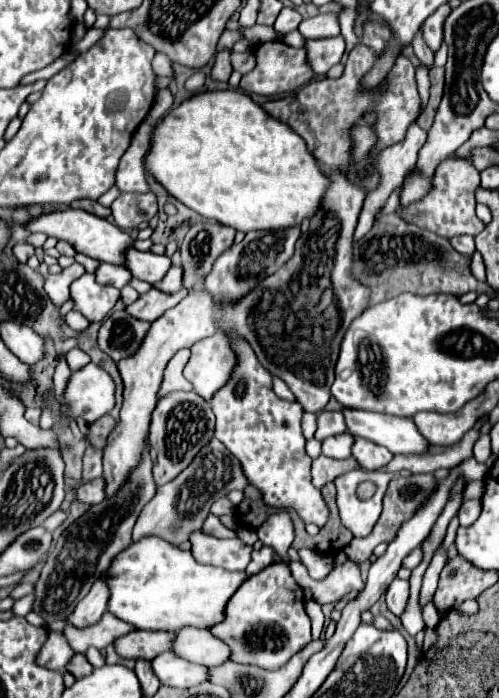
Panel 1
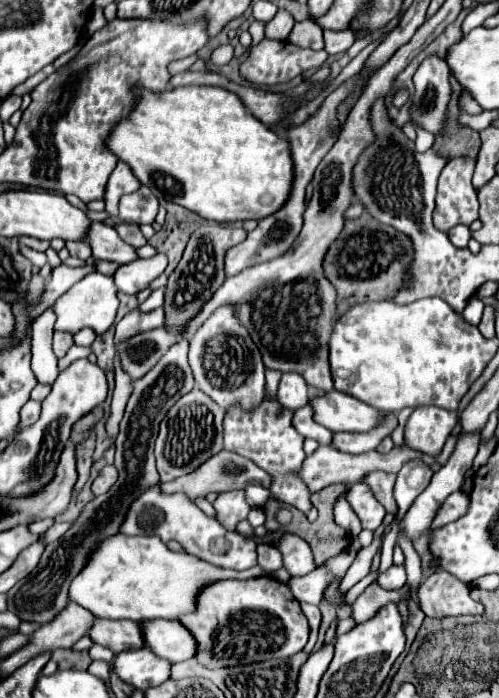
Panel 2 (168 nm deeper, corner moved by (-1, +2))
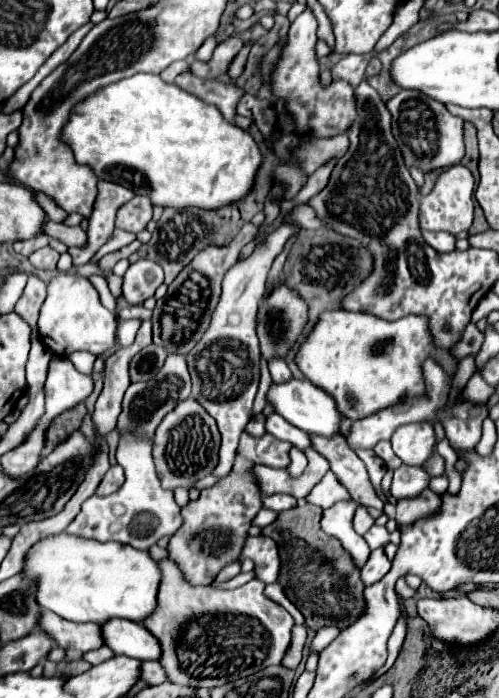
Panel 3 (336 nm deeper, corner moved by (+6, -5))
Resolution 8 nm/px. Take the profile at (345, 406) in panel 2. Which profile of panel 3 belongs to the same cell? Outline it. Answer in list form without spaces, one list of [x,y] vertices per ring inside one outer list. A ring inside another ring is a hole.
[[[292,378],[286,384],[272,384],[268,392],[268,402],[274,406],[276,414],[284,416],[290,424],[298,426],[308,434],[320,434],[324,438],[332,438],[332,434],[340,434],[340,424],[344,416],[340,416],[340,410],[336,408],[336,400],[332,400],[330,394],[326,394],[324,390],[320,390],[308,380]]]

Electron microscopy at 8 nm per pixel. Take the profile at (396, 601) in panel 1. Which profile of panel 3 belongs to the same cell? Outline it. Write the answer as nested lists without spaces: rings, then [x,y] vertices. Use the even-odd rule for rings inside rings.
[[[382,548],[372,550],[366,566],[362,568],[362,582],[364,582],[364,586],[376,584],[380,578],[384,578],[384,574],[388,574],[390,568],[392,568],[392,562],[386,558],[384,550]]]

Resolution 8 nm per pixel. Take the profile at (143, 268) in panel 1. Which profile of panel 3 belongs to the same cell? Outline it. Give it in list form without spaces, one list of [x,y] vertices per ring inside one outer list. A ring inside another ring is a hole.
[[[48,222],[44,226],[44,234],[64,242],[66,246],[84,246],[86,242],[86,232],[80,226],[66,226],[66,224],[56,224],[56,222]]]

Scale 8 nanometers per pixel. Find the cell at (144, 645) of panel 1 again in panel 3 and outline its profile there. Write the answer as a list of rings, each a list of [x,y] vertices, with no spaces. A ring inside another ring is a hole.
[[[42,610],[40,628],[46,630],[56,640],[56,644],[66,650],[70,648],[76,652],[88,652],[104,646],[102,628],[100,624],[94,624],[94,622],[78,624],[78,622],[64,620],[58,614],[52,614],[50,610]]]

